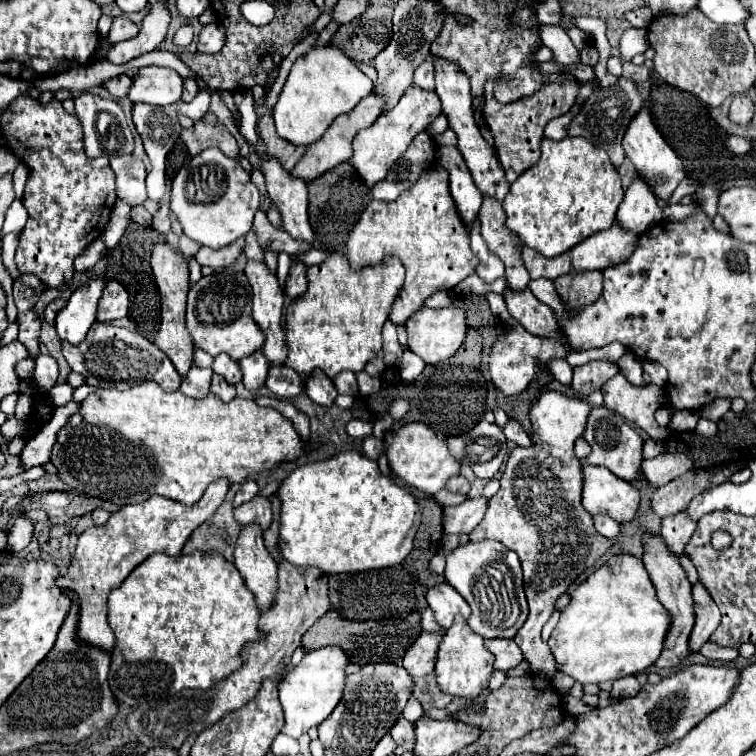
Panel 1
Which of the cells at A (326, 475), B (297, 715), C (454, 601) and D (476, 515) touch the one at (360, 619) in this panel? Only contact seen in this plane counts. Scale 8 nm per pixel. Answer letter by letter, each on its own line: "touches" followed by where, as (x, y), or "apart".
A: touches (391, 566)
B: touches (332, 645)
C: touches (427, 590)
D: touches (441, 522)

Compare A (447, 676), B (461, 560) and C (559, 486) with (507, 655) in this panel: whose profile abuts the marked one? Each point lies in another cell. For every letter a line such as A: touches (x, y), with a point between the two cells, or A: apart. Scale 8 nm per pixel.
A: touches (491, 654)
B: touches (499, 639)
C: touches (519, 648)

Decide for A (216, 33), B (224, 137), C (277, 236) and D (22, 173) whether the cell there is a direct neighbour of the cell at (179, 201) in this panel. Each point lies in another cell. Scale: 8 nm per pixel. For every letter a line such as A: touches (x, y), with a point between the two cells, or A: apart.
A: apart
B: touches (216, 148)
C: touches (254, 216)
D: apart

